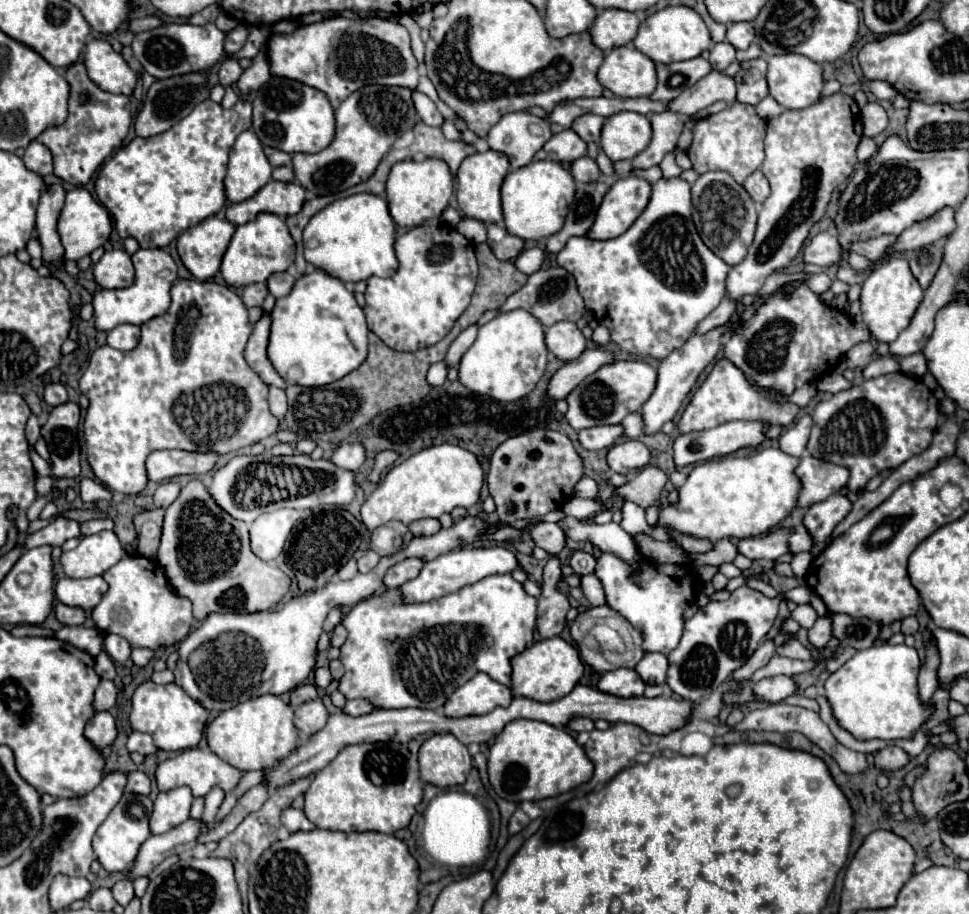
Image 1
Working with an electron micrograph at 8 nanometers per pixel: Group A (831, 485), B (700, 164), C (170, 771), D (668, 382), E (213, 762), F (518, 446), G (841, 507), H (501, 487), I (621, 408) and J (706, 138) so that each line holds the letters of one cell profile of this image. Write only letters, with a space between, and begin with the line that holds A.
A
B J
C E
D
F H
G
I

